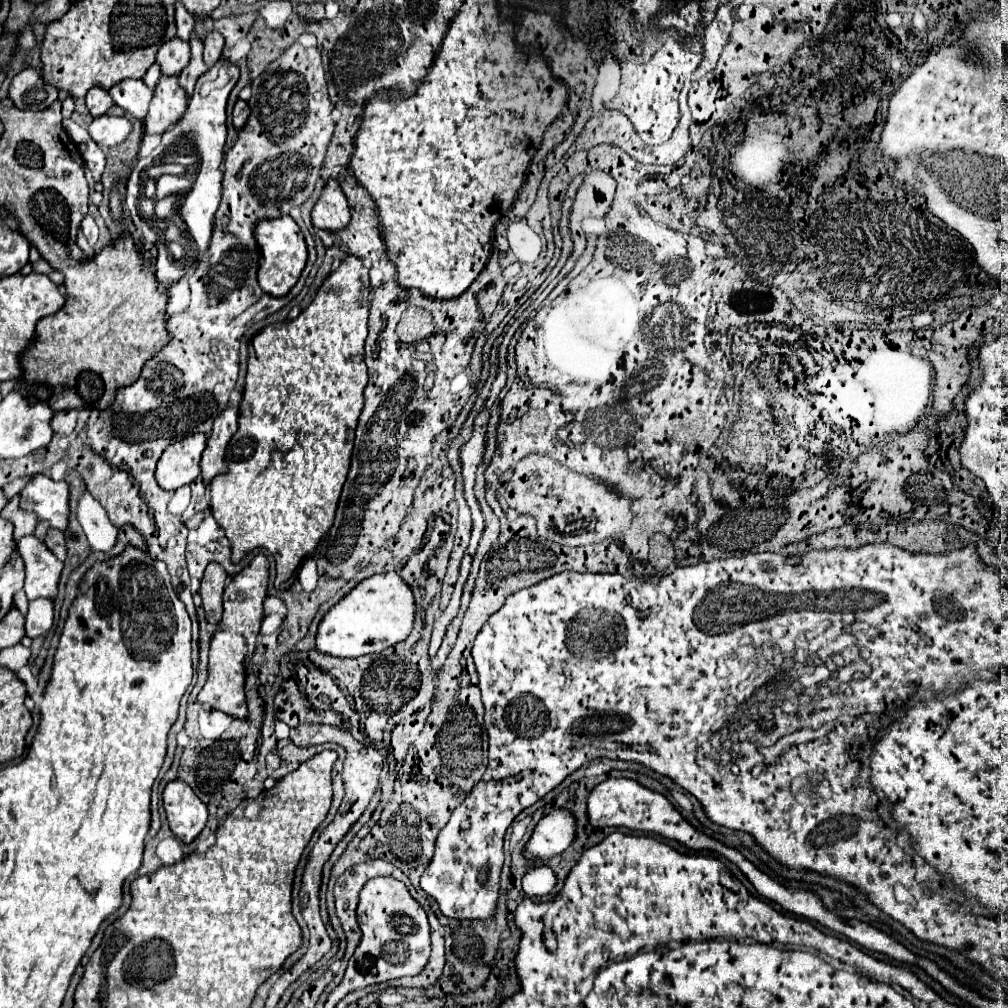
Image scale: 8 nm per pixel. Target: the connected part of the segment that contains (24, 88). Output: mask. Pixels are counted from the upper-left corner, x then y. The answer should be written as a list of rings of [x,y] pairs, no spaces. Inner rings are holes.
[[[34,68],[18,72],[10,82],[8,94],[20,110],[44,110],[58,98],[58,90],[46,84]]]

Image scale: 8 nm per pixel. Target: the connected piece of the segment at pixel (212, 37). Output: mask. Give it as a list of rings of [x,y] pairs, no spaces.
[[[216,30],[208,32],[208,36],[204,40],[204,62],[206,62],[206,66],[212,66],[222,56],[222,50],[224,50],[224,38]]]

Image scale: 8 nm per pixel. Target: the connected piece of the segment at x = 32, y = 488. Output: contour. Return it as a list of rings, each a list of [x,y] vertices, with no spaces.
[[[34,474],[20,492],[20,508],[34,512],[40,522],[56,530],[68,528],[68,484],[52,480],[44,474]]]

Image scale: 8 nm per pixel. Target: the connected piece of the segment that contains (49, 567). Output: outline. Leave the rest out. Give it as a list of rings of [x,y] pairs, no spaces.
[[[24,536],[18,540],[18,550],[24,556],[26,564],[24,590],[28,600],[54,598],[58,594],[62,562],[36,536]]]

